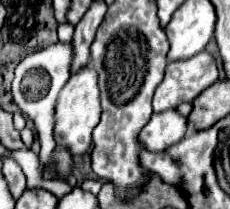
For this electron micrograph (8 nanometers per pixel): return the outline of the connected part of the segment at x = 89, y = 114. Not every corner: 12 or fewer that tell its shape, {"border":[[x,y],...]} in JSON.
{"border":[[94,65],[70,75],[54,137],[80,157],[100,121]]}

